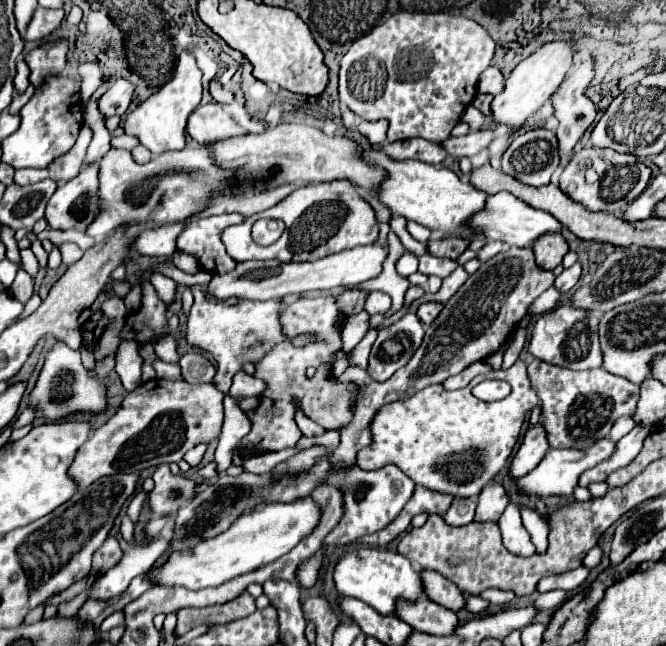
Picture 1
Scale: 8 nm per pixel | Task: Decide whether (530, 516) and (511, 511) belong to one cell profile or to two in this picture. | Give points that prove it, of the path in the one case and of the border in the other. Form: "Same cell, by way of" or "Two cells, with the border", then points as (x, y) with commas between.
Two cells, with the border (518, 507), (523, 525), (535, 544), (536, 552)

